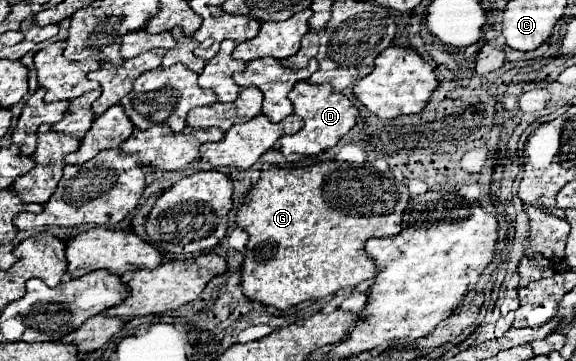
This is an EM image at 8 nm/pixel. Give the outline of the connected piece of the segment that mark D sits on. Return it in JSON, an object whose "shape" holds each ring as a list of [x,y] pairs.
{"shape":[[[298,82],[292,88],[292,104],[294,114],[298,114],[304,120],[304,128],[296,134],[288,134],[280,138],[280,150],[286,156],[288,162],[298,162],[300,156],[314,156],[320,152],[326,152],[336,146],[336,142],[356,126],[358,120],[358,108],[352,100],[348,100],[344,94],[334,92],[332,86],[314,86],[308,82]]]}

